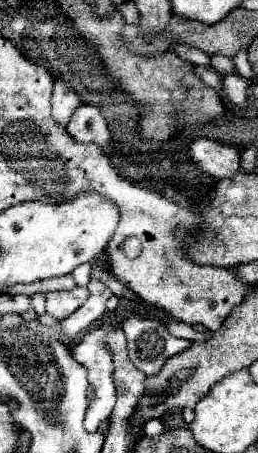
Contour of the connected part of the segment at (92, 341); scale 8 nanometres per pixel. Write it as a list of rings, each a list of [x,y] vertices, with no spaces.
[[[104,324],[100,328],[84,334],[82,340],[76,344],[76,348],[72,350],[76,362],[80,362],[88,370],[88,382],[90,382],[92,392],[94,392],[94,396],[90,400],[90,406],[86,410],[86,420],[84,420],[86,432],[96,432],[98,426],[100,426],[100,422],[106,420],[112,414],[112,410],[114,410],[114,400],[116,400],[114,382],[112,382],[112,370],[114,370],[114,366],[112,366],[112,354],[110,354],[110,350],[104,344],[106,334],[112,332],[112,330],[114,330],[114,324]]]

